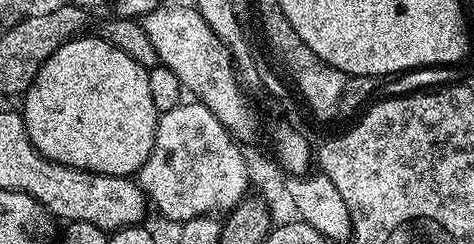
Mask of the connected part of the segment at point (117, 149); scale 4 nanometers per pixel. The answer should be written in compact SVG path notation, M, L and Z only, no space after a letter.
M77 36L66 41L62 47L52 52L51 56L35 77L34 82L28 87L21 99L20 113L28 136L32 140L34 147L49 160L49 162L59 162L65 166L72 168L80 168L88 172L96 172L104 176L120 176L121 178L129 178L137 175L144 163L148 160L148 156L154 147L156 140L156 128L158 127L159 113L156 104L152 104L152 96L148 89L148 70L147 67L136 64L136 60L132 60L132 56L124 56L124 52L120 52L120 48L116 48L112 44L108 44L100 36L94 38L86 38L87 36Z

